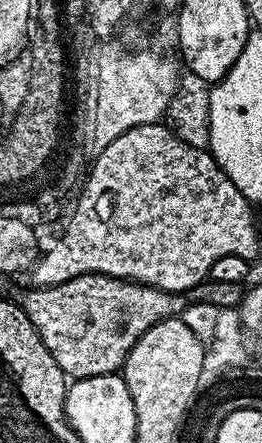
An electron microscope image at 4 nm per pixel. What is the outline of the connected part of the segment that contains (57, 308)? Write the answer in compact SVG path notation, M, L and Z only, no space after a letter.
M81 274L60 285L31 286L29 290L17 296L16 302L28 321L32 321L40 341L44 341L48 353L52 353L56 365L60 365L71 380L119 372L132 345L143 333L162 320L181 316L188 305L239 308L246 292L241 283L211 279L184 292L171 292L104 274Z

